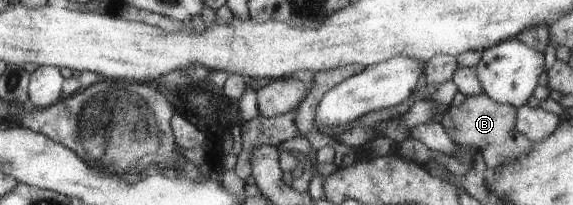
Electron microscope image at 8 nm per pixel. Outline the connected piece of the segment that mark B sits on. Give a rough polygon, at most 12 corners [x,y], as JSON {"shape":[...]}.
{"shape":[[481,92],[449,105],[440,125],[454,145],[482,151],[515,128],[514,106]]}

